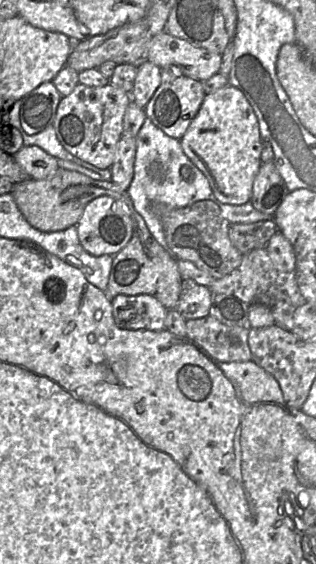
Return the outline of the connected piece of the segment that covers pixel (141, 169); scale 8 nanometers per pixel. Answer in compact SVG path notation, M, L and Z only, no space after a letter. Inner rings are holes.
M148 117L136 136L134 176L127 189L135 209L144 219L153 238L163 247L167 242L159 217L153 211L154 204L166 204L172 208L186 207L201 200L214 201L225 219L234 223L255 223L272 219L274 216L258 211L249 201L243 205L220 202L212 192L208 179L184 153L180 140L166 135Z

